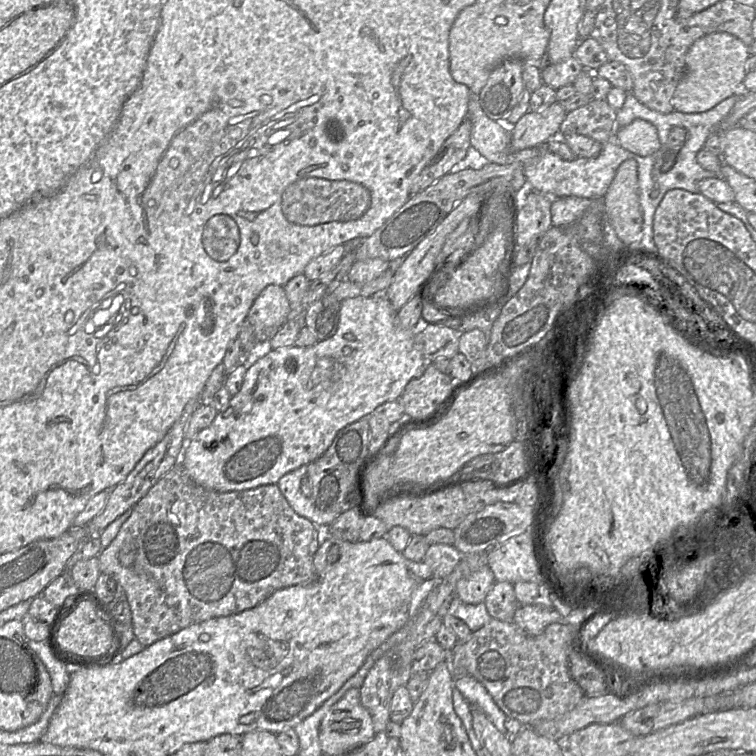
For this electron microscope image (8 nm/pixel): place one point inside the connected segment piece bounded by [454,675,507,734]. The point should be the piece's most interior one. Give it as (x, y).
(474, 692)

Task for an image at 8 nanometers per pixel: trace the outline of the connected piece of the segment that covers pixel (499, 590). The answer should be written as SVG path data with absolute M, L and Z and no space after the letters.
M496 581L487 594L484 603L492 618L513 623L514 614L519 606L514 584Z

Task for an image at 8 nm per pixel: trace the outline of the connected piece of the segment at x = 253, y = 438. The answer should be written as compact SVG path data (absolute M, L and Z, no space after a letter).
M384 292L341 301L338 329L329 339L308 347L270 349L267 344L258 344L257 356L248 363L240 391L210 426L187 440L179 464L193 481L216 492L277 484L286 473L322 456L340 430L368 416L379 405L398 399L408 382L424 373L428 363L415 346L416 330L400 325L397 311Z

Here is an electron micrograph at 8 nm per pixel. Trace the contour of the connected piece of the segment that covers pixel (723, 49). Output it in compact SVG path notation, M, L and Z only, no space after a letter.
M715 32L696 40L686 54L686 70L671 98L675 111L682 113L705 112L742 89L747 73L749 48L739 38Z

